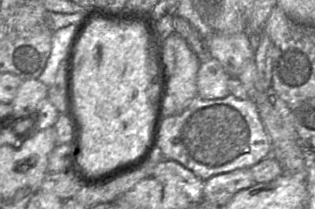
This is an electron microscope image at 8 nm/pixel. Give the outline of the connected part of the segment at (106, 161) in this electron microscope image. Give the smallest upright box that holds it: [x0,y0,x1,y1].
[69,20,158,180]

